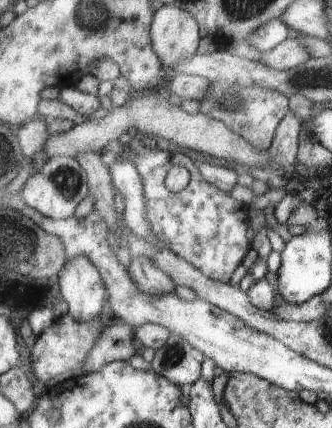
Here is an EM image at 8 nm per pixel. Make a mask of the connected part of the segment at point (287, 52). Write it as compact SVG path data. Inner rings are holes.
M289 37L283 43L276 45L274 50L260 52L259 61L276 70L290 70L309 58L311 58L309 51L299 41Z

